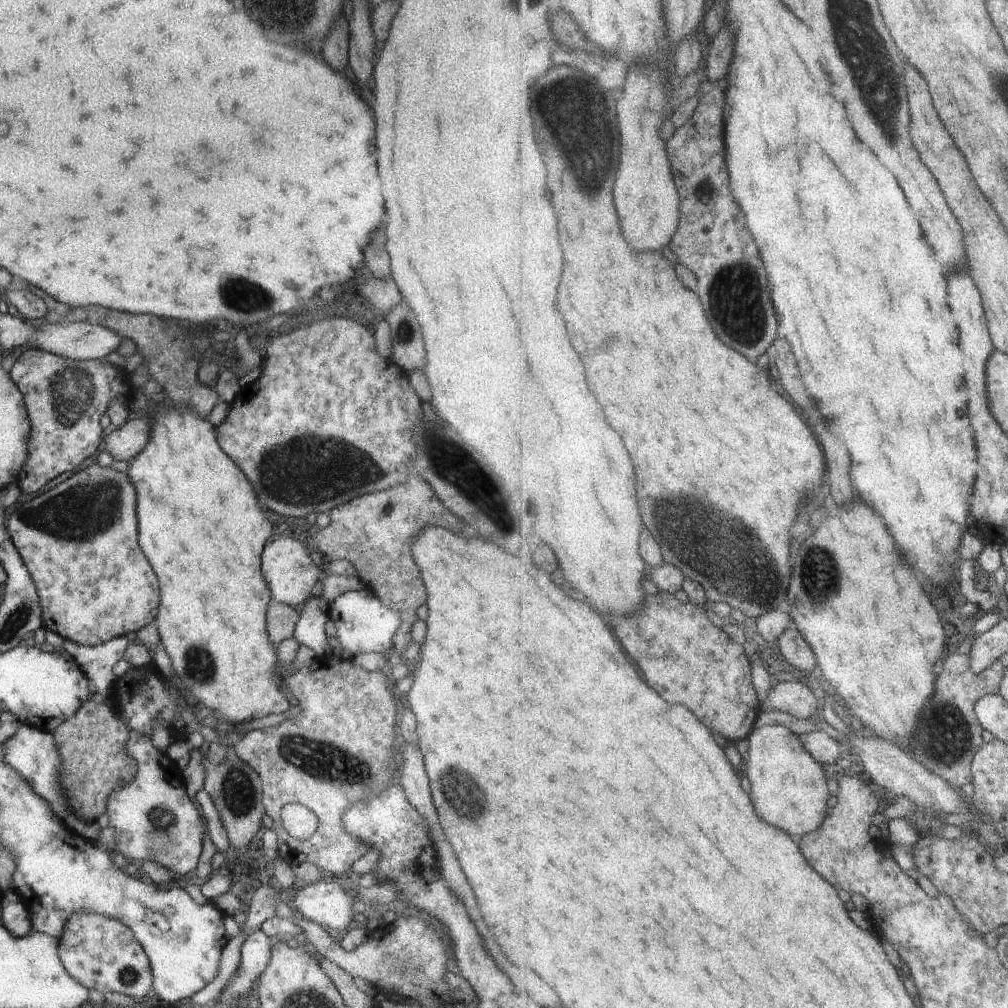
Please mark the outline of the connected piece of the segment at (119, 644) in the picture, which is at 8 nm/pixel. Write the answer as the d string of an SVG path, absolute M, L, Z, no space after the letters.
M116 637L96 646L84 646L70 640L64 640L62 646L66 653L80 666L90 682L94 682L98 694L104 696L105 704L115 712L113 686L118 680L112 672L114 665L124 658L128 639Z

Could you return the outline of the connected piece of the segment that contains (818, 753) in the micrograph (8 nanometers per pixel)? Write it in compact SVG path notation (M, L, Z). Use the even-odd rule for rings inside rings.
M823 730L800 735L800 740L808 748L808 752L822 764L836 764L840 758L847 755L844 743L837 742Z

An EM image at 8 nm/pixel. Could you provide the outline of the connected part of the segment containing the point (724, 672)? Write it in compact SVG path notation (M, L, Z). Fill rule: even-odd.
M661 591L650 594L642 606L642 610L634 612L632 616L614 616L614 628L630 656L642 668L648 684L656 688L668 702L672 704L688 704L704 724L712 730L724 734L728 741L735 742L749 738L756 726L755 722L761 713L761 701L754 687L752 664L746 655L744 646L732 642L722 627L716 626L708 618L707 606L694 604L692 601L680 602L675 594Z

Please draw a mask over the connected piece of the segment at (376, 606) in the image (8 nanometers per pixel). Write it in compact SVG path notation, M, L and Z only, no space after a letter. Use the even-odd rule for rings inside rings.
M347 591L336 597L329 605L329 619L334 622L336 628L336 638L340 643L340 649L332 649L332 654L343 658L341 652L348 650L351 656L364 653L376 653L387 655L393 648L393 638L398 626L400 626L400 616L392 608L386 608L383 602L374 594L366 591Z

